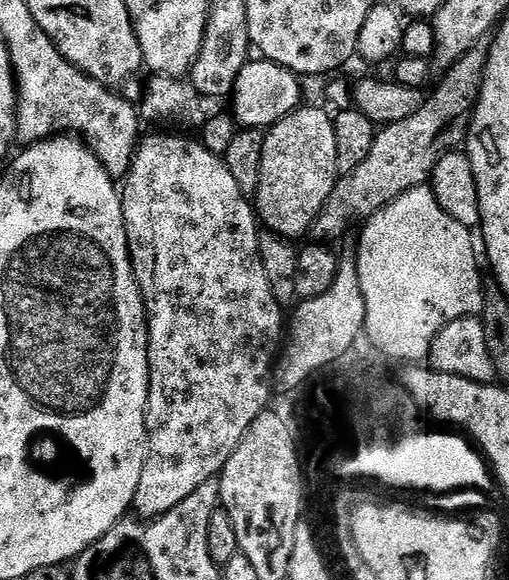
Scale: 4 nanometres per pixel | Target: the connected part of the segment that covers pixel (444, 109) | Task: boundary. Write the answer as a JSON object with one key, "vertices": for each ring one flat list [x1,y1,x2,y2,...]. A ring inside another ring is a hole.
{"vertices":[[485,44,472,47,472,51,465,53,439,76,442,78,438,86,429,90,416,115,408,115,408,119,400,123,381,126,375,132,372,151,368,151,364,163,360,163,356,171,339,176,334,182,332,195,328,195,320,215,314,221,312,237,315,242,334,243,354,224,357,226,373,213,379,213,408,190,429,182,439,159,446,153,455,152,465,142,470,116,482,90,482,71,486,68,487,52]]}

